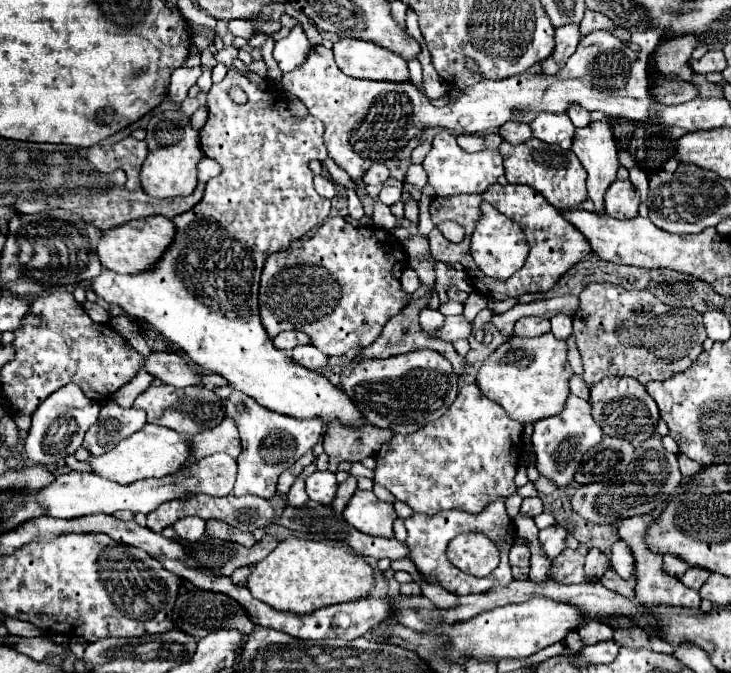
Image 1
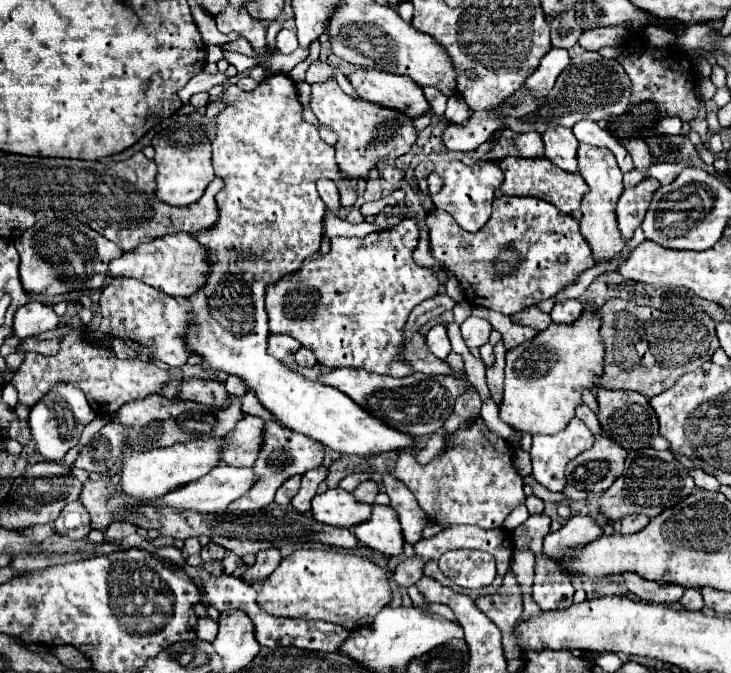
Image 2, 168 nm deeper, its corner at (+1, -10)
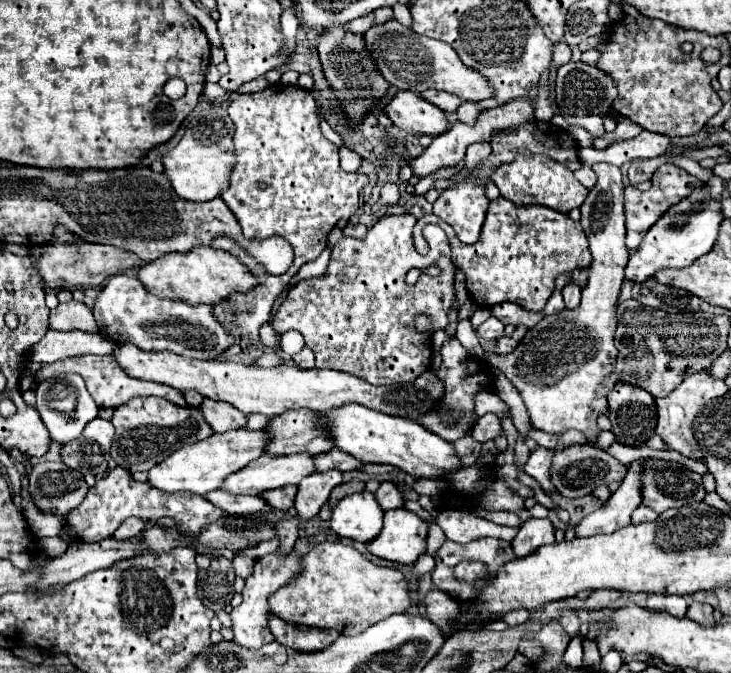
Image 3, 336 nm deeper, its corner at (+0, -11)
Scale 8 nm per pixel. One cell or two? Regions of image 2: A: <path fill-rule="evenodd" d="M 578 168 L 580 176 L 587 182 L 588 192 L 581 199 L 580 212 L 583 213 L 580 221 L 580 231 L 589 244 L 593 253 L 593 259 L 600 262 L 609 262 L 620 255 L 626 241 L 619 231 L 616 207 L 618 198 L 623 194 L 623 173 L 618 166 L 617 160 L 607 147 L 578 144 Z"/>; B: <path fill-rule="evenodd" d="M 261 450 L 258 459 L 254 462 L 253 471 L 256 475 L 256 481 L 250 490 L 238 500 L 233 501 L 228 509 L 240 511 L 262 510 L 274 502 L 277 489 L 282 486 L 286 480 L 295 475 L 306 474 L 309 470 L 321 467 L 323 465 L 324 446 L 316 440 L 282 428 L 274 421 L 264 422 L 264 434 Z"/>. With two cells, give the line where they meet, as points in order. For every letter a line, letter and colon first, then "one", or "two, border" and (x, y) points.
A: one
B: one

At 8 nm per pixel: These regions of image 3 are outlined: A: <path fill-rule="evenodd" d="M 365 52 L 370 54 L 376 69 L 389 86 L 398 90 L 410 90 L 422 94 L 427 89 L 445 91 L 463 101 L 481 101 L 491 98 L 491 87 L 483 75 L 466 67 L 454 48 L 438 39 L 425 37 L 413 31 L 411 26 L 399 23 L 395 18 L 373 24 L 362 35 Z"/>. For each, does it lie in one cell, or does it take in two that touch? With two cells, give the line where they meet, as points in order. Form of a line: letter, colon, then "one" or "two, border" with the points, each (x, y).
A: one

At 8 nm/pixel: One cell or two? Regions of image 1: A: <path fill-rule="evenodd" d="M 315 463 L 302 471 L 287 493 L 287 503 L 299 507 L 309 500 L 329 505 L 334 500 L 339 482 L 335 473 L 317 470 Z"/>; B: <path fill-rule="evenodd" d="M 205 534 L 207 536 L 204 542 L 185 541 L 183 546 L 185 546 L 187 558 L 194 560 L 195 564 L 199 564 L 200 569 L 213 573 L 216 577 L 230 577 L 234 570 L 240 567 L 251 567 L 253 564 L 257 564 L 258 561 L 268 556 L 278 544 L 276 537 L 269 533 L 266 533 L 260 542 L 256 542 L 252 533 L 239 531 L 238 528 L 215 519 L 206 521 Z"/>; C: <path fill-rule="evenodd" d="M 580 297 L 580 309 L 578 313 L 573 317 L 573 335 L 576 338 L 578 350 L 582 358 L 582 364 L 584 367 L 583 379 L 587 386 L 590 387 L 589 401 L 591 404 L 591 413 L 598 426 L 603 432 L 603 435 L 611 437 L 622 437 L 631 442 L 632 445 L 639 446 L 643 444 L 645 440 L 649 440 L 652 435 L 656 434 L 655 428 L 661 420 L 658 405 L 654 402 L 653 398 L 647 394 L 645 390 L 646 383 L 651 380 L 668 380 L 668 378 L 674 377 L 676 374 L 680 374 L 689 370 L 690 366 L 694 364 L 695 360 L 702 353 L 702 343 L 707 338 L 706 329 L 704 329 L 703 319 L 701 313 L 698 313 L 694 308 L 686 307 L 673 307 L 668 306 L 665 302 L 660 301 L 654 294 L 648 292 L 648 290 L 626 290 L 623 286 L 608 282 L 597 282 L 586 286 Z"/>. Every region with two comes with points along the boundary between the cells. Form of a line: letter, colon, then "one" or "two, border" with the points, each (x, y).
A: two, border (315, 468), (304, 479), (305, 493), (309, 499)
B: two, border (207, 535), (241, 543), (247, 547), (250, 547), (255, 541)
C: two, border (644, 385), (630, 376), (609, 375), (602, 377), (590, 387)

